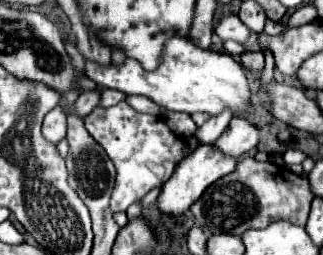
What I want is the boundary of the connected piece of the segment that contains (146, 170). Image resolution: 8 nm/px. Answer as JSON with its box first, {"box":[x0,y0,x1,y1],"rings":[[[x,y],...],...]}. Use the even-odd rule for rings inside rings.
{"box":[85,101,183,211],"rings":[[[125,101],[113,109],[93,109],[85,117],[85,129],[107,151],[117,169],[115,187],[111,193],[111,211],[127,211],[127,207],[145,197],[155,185],[163,185],[175,165],[183,159],[183,139],[177,137],[161,117],[137,113]]]}

